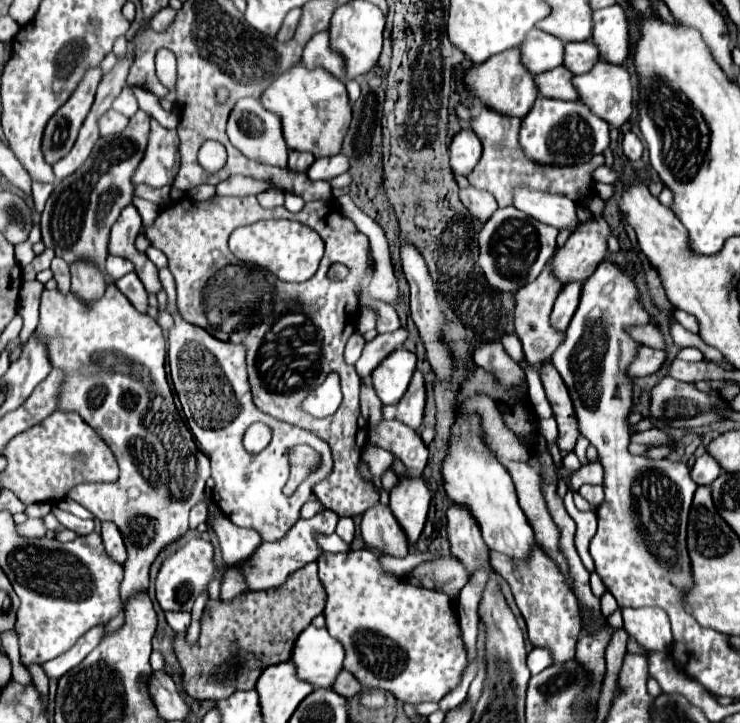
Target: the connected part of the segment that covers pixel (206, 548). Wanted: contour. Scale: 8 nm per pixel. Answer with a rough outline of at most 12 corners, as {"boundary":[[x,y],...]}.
{"boundary":[[193,537],[167,557],[155,589],[163,611],[191,611],[213,545]]}

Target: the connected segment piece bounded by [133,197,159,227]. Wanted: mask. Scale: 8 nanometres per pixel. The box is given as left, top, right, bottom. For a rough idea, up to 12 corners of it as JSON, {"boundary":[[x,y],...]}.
{"boundary":[[133,199],[139,215],[143,217],[143,227],[151,227],[159,215],[159,207]]}

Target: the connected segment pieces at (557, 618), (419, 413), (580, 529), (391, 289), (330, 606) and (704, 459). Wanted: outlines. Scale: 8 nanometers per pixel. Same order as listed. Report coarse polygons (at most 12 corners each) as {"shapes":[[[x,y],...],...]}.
{"shapes":[[[537,547],[521,567],[491,553],[533,647],[575,657],[577,597]],[[417,371],[399,405],[383,405],[385,419],[419,429],[425,379]],[[571,493],[565,509],[577,523],[575,547],[589,571],[593,571],[587,547],[597,531],[597,515],[577,511]],[[353,205],[353,221],[369,237],[369,299],[397,305],[399,285],[385,233]],[[369,549],[321,555],[333,689],[437,703],[467,667],[455,601]],[[709,453],[693,465],[693,481],[711,485],[721,475],[721,465]]]}

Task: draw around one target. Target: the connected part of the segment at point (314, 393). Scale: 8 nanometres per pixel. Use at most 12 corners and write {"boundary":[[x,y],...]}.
{"boundary":[[339,377],[309,389],[301,409],[323,419],[341,403]]}

